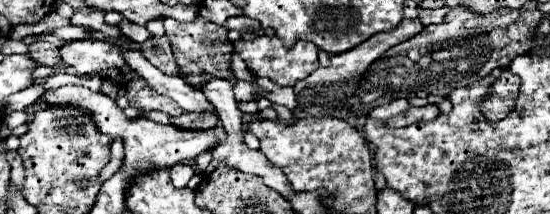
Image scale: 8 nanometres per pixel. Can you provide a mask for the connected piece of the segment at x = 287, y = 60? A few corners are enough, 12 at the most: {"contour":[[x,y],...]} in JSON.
{"contour":[[277,35],[239,39],[247,67],[275,85],[293,87],[317,67],[319,49]]}

